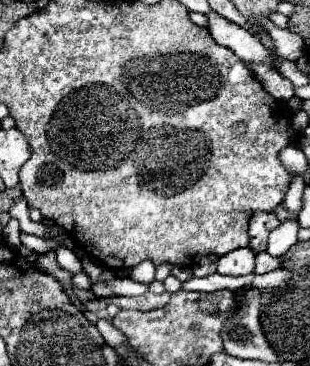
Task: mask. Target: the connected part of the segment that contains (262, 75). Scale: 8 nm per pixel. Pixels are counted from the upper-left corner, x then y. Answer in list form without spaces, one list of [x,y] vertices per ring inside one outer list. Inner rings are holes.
[[[249,63],[249,69],[253,71],[253,75],[255,75],[255,79],[257,81],[261,81],[261,85],[273,95],[273,97],[277,97],[277,99],[281,99],[281,101],[289,101],[291,97],[293,97],[293,85],[291,85],[291,81],[289,79],[285,79],[285,77],[281,77],[275,69],[271,69],[269,65],[259,65],[259,63]]]

